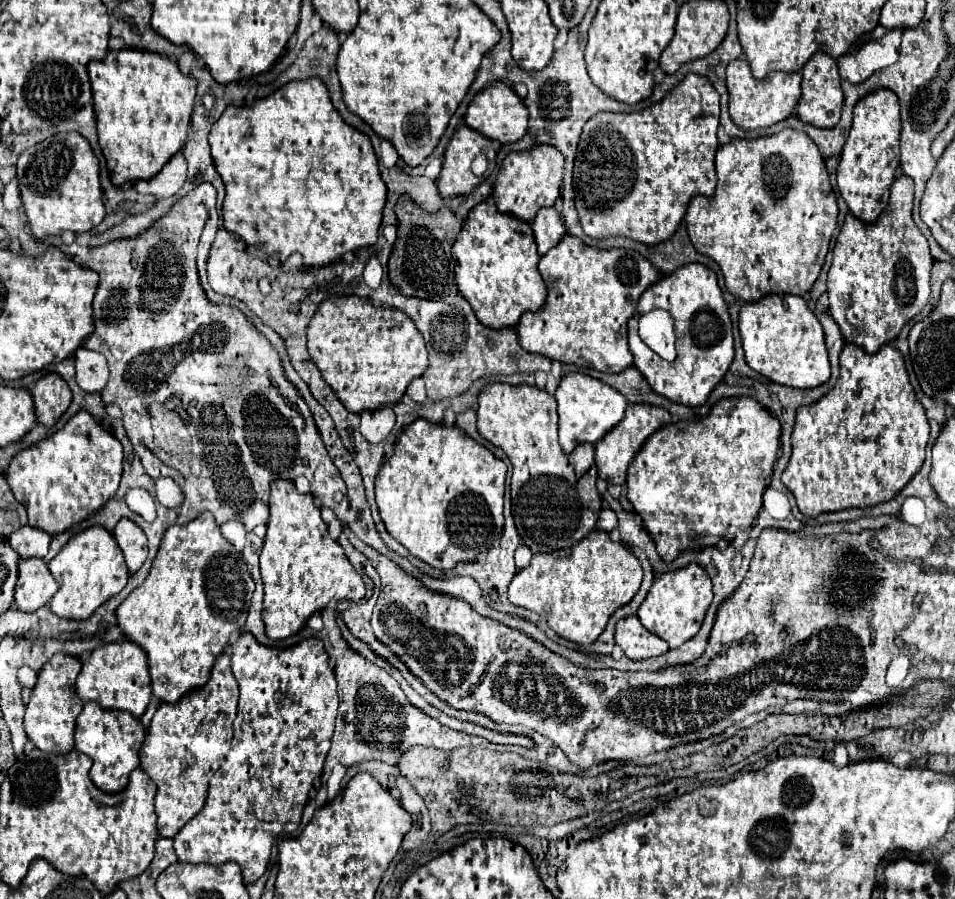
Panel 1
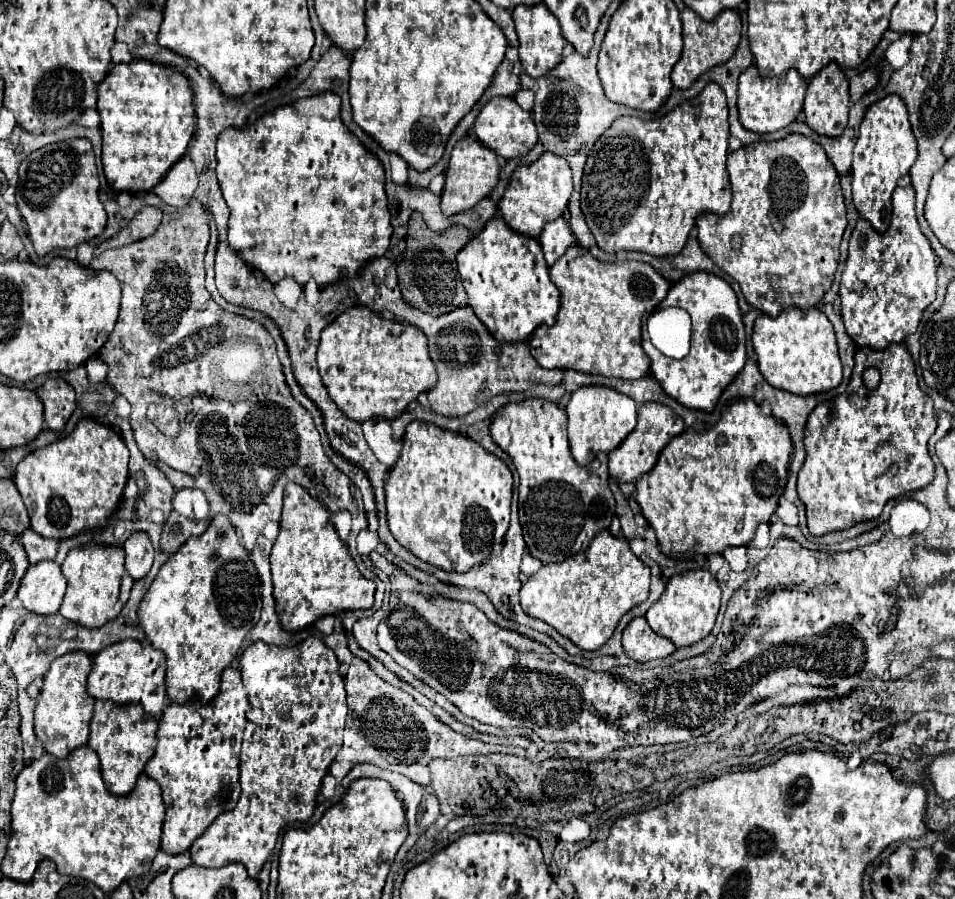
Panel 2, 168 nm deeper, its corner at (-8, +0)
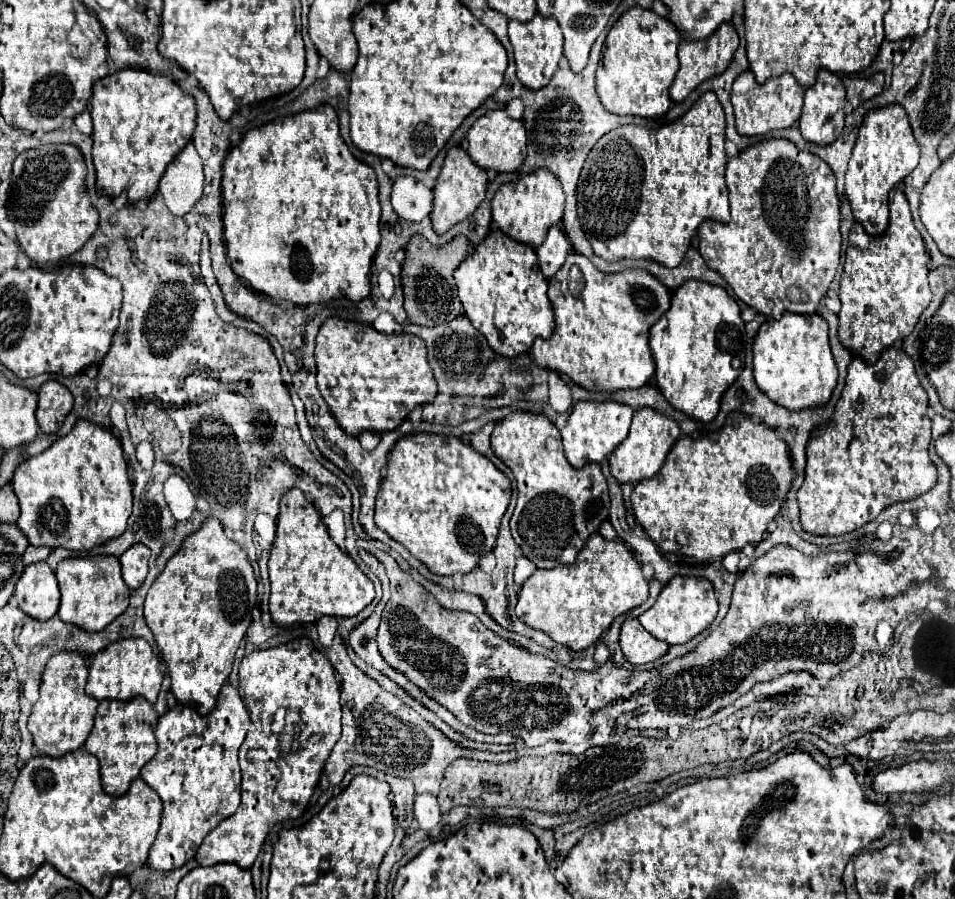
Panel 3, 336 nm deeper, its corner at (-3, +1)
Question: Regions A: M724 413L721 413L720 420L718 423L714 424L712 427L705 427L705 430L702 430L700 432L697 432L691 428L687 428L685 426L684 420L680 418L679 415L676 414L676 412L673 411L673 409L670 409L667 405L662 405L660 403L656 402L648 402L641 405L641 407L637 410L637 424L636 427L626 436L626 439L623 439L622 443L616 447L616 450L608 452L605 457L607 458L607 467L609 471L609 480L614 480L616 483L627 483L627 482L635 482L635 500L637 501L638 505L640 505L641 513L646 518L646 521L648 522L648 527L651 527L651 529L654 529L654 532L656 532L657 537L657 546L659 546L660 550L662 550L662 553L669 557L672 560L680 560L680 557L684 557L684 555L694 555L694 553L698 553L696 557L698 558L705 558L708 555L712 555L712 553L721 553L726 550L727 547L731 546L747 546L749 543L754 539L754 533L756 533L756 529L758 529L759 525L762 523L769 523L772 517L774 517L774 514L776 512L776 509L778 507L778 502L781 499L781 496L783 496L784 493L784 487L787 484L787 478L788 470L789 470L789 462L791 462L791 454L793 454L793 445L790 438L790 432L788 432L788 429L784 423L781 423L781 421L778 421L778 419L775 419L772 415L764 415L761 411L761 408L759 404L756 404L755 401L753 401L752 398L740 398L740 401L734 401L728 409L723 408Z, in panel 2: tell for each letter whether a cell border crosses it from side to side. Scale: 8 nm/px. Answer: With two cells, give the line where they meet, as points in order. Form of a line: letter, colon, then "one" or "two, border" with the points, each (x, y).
A: two, border (687, 429), (676, 434), (657, 454), (651, 469), (634, 481)

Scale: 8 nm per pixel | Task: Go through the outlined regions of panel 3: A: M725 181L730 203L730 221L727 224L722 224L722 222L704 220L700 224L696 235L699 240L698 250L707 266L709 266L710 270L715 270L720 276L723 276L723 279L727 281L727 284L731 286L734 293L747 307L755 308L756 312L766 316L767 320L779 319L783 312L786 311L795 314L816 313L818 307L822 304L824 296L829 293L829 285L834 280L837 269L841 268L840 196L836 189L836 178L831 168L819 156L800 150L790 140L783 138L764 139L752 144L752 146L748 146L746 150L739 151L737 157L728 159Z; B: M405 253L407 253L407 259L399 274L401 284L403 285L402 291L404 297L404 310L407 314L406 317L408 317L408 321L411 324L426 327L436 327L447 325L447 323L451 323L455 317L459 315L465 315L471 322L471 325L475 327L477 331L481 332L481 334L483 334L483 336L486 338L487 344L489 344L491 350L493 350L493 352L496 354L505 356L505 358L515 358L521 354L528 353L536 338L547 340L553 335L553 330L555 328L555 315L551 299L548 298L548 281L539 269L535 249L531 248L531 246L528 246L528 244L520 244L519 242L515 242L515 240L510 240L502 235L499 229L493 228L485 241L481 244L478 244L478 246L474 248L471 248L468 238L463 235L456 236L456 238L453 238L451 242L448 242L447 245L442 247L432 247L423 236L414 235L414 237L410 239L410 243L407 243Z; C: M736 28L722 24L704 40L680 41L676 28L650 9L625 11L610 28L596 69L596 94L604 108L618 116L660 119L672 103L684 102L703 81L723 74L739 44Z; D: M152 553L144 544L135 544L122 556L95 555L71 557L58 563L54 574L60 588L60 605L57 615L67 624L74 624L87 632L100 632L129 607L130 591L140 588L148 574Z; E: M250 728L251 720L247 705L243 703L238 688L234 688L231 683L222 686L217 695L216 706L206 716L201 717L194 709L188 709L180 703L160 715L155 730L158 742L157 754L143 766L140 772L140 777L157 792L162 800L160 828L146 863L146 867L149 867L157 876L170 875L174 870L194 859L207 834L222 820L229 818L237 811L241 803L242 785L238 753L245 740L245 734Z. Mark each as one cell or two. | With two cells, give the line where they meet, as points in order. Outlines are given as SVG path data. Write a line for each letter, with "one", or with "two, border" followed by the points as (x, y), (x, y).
A: one
B: two, border (471, 248), (466, 258), (453, 273), (456, 294), (464, 314)
C: two, border (680, 41), (677, 48), (679, 66), (669, 88), (669, 97), (672, 102)
D: two, border (119, 557), (122, 579), (130, 590)
E: one

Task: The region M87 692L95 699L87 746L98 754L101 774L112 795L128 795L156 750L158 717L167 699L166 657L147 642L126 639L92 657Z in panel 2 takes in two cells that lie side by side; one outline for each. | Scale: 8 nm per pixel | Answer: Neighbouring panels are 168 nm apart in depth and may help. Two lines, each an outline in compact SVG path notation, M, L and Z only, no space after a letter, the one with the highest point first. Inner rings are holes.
M126 639L102 649L92 658L91 670L87 677L87 692L93 699L112 701L117 706L139 705L144 708L145 713L160 717L167 699L167 665L163 651L145 639Z
M95 700L87 746L98 754L101 774L112 795L128 795L156 750L158 717L145 713L139 705L117 706L112 701Z

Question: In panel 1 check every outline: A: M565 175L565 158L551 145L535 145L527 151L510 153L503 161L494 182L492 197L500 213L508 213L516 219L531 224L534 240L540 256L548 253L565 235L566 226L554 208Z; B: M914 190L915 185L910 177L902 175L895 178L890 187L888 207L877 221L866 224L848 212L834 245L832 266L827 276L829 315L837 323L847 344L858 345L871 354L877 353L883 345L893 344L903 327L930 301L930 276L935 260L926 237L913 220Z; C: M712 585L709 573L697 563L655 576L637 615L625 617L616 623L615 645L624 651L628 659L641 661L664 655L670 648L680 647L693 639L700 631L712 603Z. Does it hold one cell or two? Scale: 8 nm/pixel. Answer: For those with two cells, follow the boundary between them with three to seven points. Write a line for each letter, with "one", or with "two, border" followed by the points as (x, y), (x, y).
A: two, border (552, 206), (543, 206), (536, 213), (531, 224)
B: one
C: two, border (637, 615), (637, 618), (651, 632), (659, 636), (670, 647)

